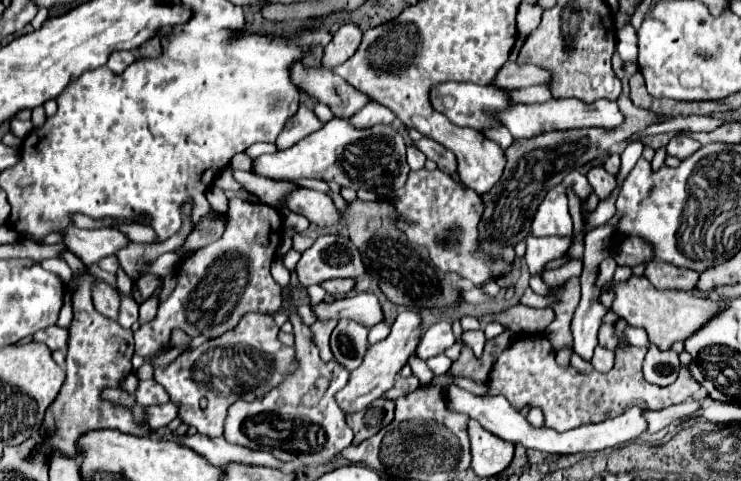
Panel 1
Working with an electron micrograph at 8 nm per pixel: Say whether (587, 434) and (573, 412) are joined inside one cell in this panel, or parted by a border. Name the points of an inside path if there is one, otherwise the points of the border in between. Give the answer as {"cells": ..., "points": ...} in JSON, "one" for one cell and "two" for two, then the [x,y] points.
{"cells":"two","points":[[543,426],[559,432],[569,431],[582,425],[603,423],[606,419],[613,419],[625,413],[628,409],[635,407]]}

